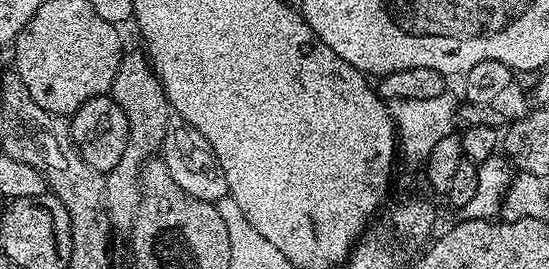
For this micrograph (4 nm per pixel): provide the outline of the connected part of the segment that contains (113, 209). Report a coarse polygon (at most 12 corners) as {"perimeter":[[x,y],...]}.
{"perimeter":[[122,53],[111,97],[127,148],[105,174],[114,231],[132,231],[141,169],[162,149],[171,107],[144,53]]}

